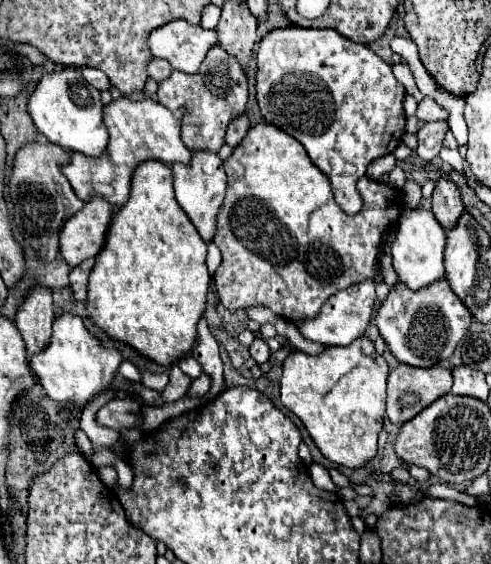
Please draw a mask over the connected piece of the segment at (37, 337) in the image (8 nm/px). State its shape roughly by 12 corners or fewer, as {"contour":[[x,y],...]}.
{"contour":[[32,289],[16,327],[28,363],[50,345],[54,309],[50,289]]}

